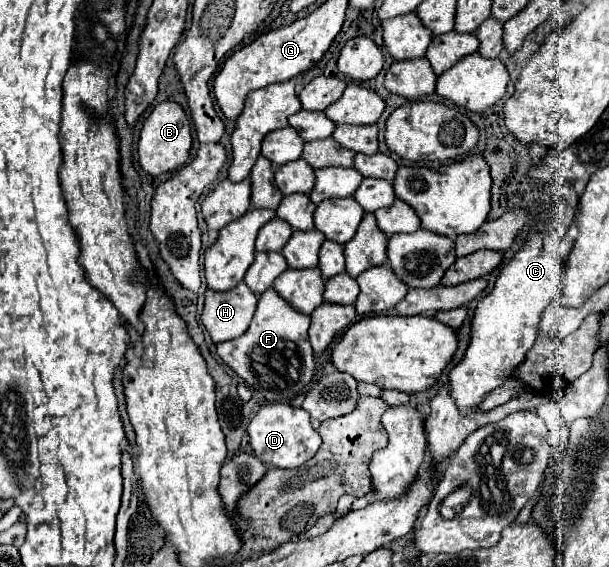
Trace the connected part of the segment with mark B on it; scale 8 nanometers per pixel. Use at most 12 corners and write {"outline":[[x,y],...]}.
{"outline":[[156,104],[138,142],[152,176],[178,170],[192,148],[182,106]]}

